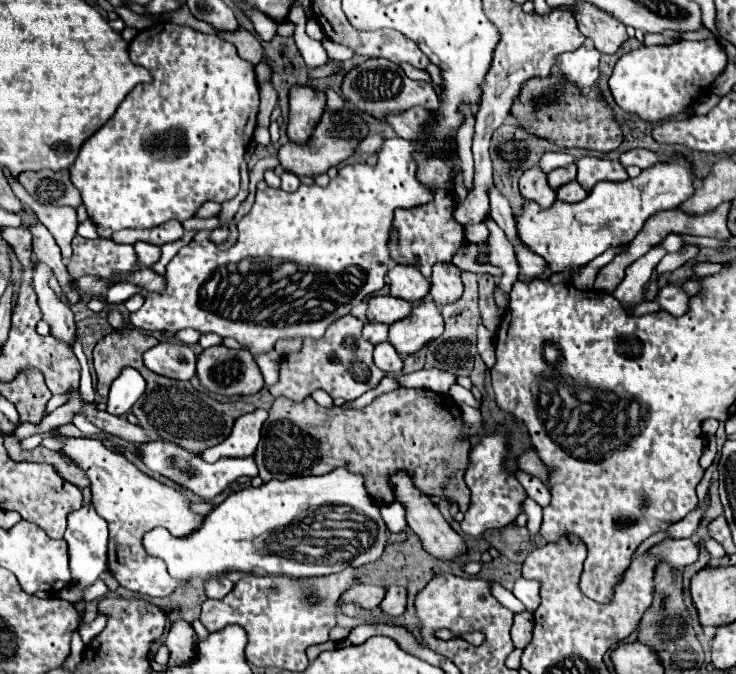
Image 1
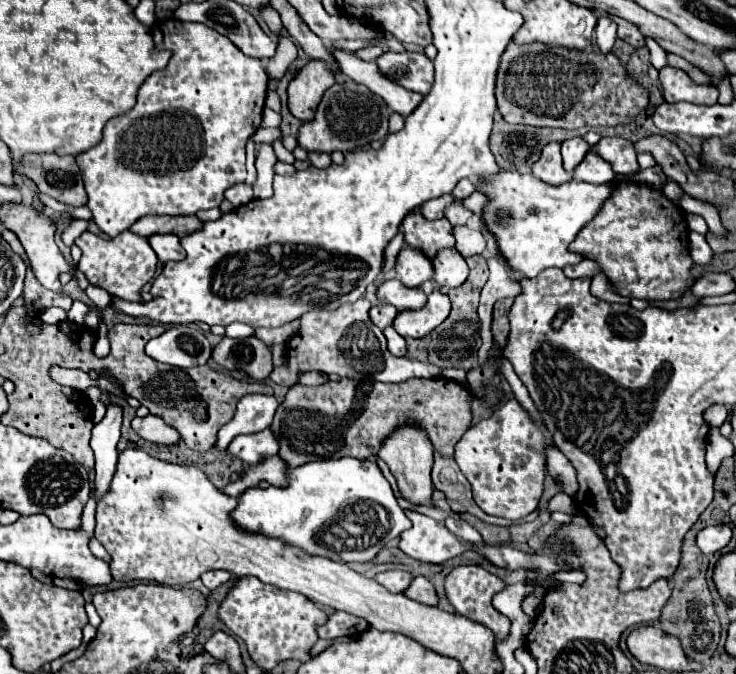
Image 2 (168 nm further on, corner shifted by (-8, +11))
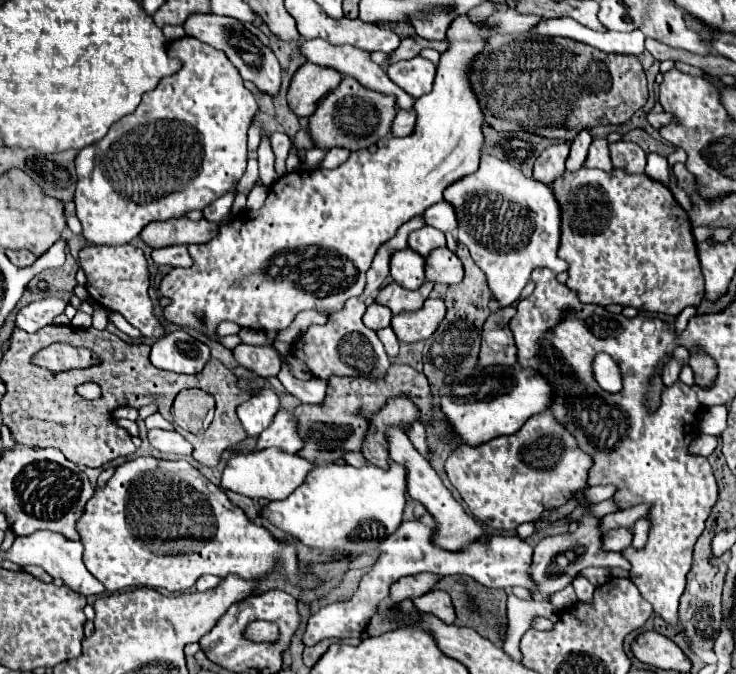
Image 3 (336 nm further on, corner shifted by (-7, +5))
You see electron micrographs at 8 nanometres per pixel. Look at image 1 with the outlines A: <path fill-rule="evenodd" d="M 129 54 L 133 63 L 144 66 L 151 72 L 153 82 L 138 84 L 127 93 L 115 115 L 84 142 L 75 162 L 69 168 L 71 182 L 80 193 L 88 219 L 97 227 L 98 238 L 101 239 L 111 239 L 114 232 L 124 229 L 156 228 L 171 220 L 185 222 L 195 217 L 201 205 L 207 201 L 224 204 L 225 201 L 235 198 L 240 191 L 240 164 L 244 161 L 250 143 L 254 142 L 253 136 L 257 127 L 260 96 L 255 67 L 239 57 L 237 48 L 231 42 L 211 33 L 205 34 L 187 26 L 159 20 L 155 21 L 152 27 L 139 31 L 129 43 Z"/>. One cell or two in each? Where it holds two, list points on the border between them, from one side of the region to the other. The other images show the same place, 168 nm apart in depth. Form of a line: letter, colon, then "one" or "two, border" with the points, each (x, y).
A: one

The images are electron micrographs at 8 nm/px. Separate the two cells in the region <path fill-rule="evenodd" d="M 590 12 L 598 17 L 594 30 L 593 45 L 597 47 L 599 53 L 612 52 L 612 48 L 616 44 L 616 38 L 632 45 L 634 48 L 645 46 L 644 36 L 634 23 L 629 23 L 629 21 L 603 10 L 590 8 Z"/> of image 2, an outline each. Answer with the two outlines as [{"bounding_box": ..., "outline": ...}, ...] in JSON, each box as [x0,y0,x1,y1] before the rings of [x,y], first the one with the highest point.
[{"bounding_box":[590,8,645,48],"outline":[[[590,8],[590,12],[598,18],[612,18],[612,21],[616,22],[618,28],[618,38],[623,42],[632,45],[634,48],[641,48],[641,46],[645,46],[644,36],[642,35],[641,30],[639,30],[637,25],[634,25],[634,23],[629,23],[629,21],[625,21],[625,19],[621,19],[620,17],[617,17],[617,15],[613,15],[603,10]]]},{"bounding_box":[593,18,618,53],"outline":[[[598,18],[594,30],[593,45],[597,47],[599,53],[612,52],[614,44],[616,44],[616,38],[618,38],[617,31],[616,22],[612,21],[612,18]]]}]

